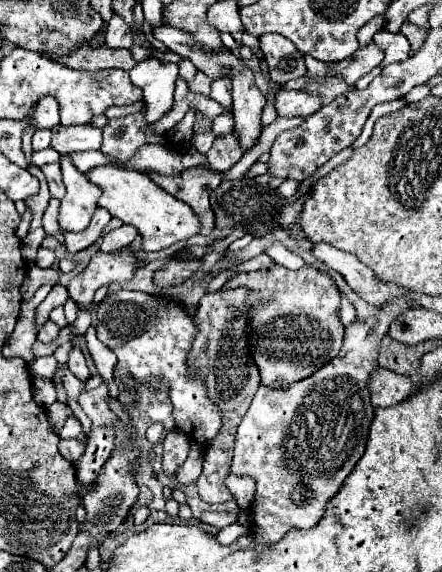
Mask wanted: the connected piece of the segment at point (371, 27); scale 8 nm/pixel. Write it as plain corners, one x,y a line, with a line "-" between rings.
375,16
373,19
368,21
358,32
357,39
359,46
364,47
372,41
372,37
377,31
381,30
384,25
384,19
382,16

